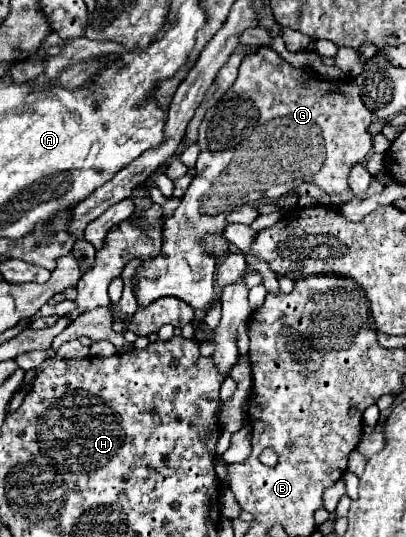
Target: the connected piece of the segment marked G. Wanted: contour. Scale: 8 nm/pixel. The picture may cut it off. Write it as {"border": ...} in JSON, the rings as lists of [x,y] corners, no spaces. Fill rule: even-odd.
{"border":[[[269,47],[257,49],[257,53],[243,59],[239,67],[239,77],[231,85],[231,89],[225,91],[225,95],[207,109],[201,127],[199,127],[199,159],[197,159],[197,175],[193,177],[187,193],[181,199],[179,209],[171,219],[163,225],[163,237],[165,247],[163,251],[145,261],[137,269],[139,287],[135,291],[139,305],[149,305],[159,297],[173,295],[189,303],[193,309],[205,309],[209,311],[215,301],[215,257],[207,255],[203,249],[199,249],[199,239],[207,231],[223,231],[223,221],[227,217],[227,207],[223,207],[223,201],[219,199],[233,199],[233,205],[243,199],[243,187],[249,183],[251,191],[267,191],[273,185],[287,185],[287,193],[295,189],[295,183],[307,181],[321,187],[325,193],[339,195],[347,201],[349,185],[347,177],[351,173],[351,167],[357,165],[357,161],[363,161],[367,153],[373,147],[373,139],[369,135],[371,125],[371,111],[365,107],[359,87],[355,79],[341,79],[341,81],[327,81],[319,75],[307,75],[301,67],[289,65],[279,53],[275,53]],[[307,167],[317,167],[315,173],[307,173]]]}

